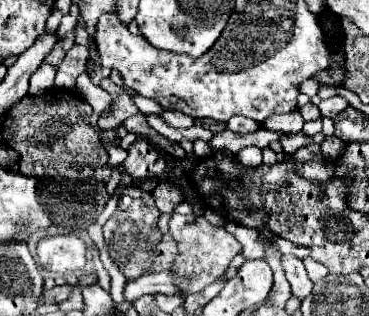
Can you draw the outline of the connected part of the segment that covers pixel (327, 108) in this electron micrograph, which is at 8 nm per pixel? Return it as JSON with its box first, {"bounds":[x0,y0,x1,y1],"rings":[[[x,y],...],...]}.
{"bounds":[320,95,350,117],"rings":[[[336,95],[336,97],[330,97],[330,99],[326,99],[326,101],[320,101],[320,113],[324,115],[324,117],[334,117],[334,115],[338,115],[340,111],[344,111],[344,109],[348,109],[350,107],[350,101],[346,99],[346,97],[342,97],[342,95]]]}

